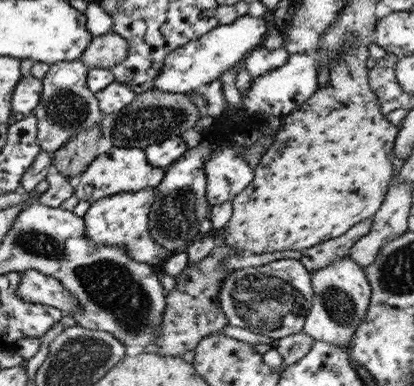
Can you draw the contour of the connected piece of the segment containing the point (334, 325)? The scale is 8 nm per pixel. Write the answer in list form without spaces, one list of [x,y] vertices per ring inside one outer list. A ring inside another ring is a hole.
[[[346,254],[312,272],[311,276],[314,297],[303,331],[314,341],[322,341],[330,345],[334,343],[344,348],[369,308],[371,286],[365,270],[349,254]]]

